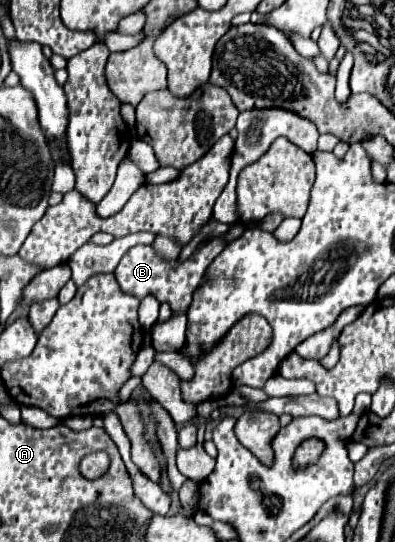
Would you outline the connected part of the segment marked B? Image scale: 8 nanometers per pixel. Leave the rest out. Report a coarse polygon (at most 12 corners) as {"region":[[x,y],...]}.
{"region":[[214,238],[186,262],[134,246],[120,260],[120,288],[154,294],[186,312],[208,264],[222,252]]}

